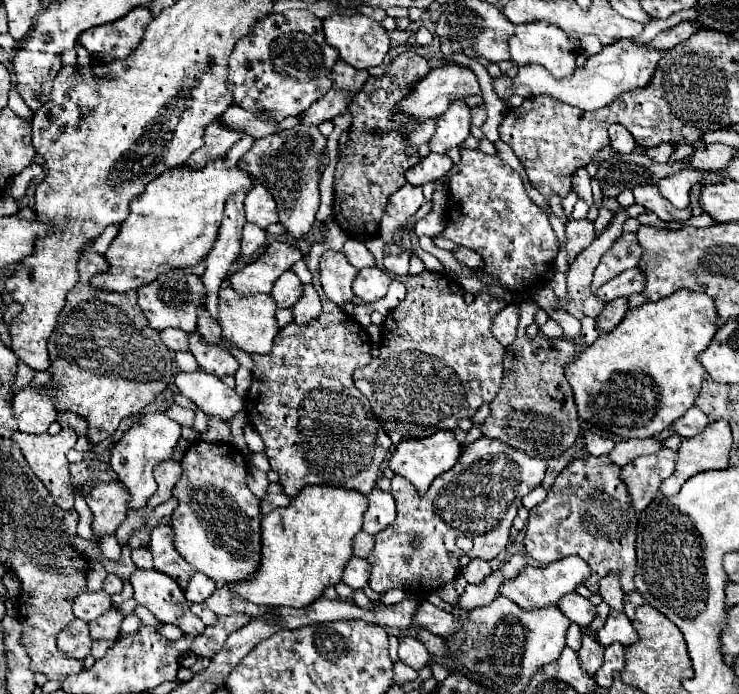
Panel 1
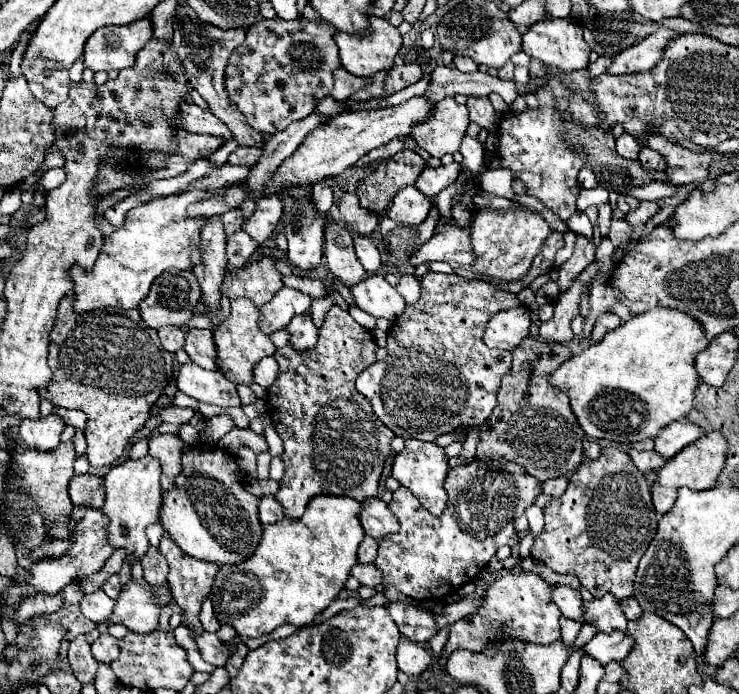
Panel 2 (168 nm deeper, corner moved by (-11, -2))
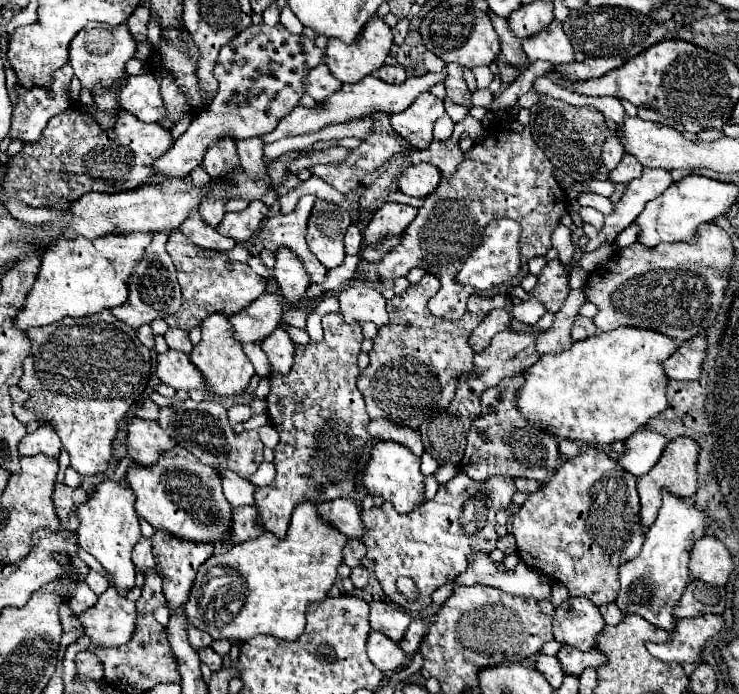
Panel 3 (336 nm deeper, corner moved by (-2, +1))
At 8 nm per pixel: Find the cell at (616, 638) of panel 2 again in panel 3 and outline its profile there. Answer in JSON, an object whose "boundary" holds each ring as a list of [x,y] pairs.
{"boundary":[[[562,647],[558,651],[558,661],[562,665],[562,671],[566,675],[580,675],[586,667],[600,667],[606,663],[606,657],[602,657],[602,653],[598,649],[590,649],[590,651],[578,651],[572,647]]]}

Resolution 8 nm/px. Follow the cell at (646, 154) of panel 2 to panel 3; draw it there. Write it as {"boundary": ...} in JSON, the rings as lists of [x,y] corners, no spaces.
{"boundary":[[[624,155],[620,165],[608,173],[608,181],[610,183],[622,183],[622,185],[628,185],[632,179],[640,177],[642,175],[642,165],[636,161],[636,157],[632,155]]]}

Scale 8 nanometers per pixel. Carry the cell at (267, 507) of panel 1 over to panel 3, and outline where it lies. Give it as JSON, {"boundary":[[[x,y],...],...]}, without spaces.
{"boundary":[[[234,507],[234,525],[230,539],[224,539],[224,545],[238,545],[244,543],[248,539],[256,539],[260,537],[260,533],[264,533],[264,529],[260,525],[256,525],[254,517],[258,515],[258,509],[252,507]]]}

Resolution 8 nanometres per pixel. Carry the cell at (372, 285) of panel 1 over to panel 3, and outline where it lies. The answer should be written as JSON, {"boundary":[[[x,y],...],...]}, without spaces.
{"boundary":[[[352,281],[350,287],[338,295],[338,303],[346,323],[372,321],[382,327],[388,321],[386,299],[376,291],[372,281]]]}

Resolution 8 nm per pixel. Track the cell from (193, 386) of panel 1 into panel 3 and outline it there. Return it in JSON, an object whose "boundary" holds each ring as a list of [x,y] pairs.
{"boundary":[[[168,349],[166,353],[160,353],[156,357],[156,373],[164,385],[170,385],[174,389],[208,391],[202,373],[194,365],[190,365],[188,355],[174,349]]]}

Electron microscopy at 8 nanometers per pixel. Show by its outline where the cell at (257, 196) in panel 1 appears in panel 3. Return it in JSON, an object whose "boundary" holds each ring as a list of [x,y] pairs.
{"boundary":[[[250,201],[250,205],[240,213],[226,213],[224,219],[216,225],[216,231],[232,237],[236,243],[248,241],[262,225],[268,215],[268,207],[262,201]]]}

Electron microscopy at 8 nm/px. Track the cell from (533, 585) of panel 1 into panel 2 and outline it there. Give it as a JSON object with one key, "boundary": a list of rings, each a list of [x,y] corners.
{"boundary":[[[505,572],[499,576],[483,594],[483,604],[473,616],[455,622],[449,630],[449,640],[445,644],[441,666],[445,666],[447,656],[455,648],[465,648],[471,652],[481,652],[487,642],[495,642],[499,638],[521,638],[535,644],[551,644],[559,640],[561,628],[559,618],[561,612],[551,600],[551,588],[557,584],[549,584],[535,572]]]}

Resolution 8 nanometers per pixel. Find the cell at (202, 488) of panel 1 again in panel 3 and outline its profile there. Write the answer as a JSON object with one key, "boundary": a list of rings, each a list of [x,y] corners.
{"boundary":[[[176,445],[168,453],[164,453],[154,465],[142,467],[132,465],[126,471],[124,483],[134,491],[136,497],[136,513],[146,519],[154,529],[164,529],[180,539],[196,541],[196,543],[212,543],[216,547],[222,547],[222,541],[230,537],[230,525],[232,525],[232,507],[228,505],[224,493],[222,493],[222,481],[216,469],[200,463],[194,455],[190,455],[188,449],[182,445]]]}

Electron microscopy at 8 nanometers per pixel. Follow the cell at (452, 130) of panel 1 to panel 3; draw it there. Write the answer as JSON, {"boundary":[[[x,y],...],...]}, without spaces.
{"boundary":[[[420,93],[420,97],[414,99],[414,105],[410,105],[410,109],[390,115],[390,121],[394,131],[402,135],[410,145],[426,149],[434,139],[432,137],[434,121],[442,115],[444,115],[442,99],[434,97],[432,93]]]}

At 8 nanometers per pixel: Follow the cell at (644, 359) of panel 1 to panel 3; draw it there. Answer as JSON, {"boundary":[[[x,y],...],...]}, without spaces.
{"boundary":[[[618,327],[584,341],[576,341],[562,353],[542,355],[524,373],[524,385],[518,389],[516,407],[526,421],[540,427],[542,431],[570,441],[582,441],[586,445],[602,447],[612,441],[626,441],[634,431],[646,425],[652,417],[668,407],[666,383],[668,377],[662,373],[662,361],[666,361],[678,343],[676,339],[664,337],[662,333],[636,327]]]}

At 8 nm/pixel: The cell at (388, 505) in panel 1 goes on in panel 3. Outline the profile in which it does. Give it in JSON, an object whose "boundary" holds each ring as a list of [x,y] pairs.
{"boundary":[[[334,499],[328,503],[318,505],[318,515],[328,525],[334,525],[334,529],[342,531],[342,535],[350,539],[360,539],[364,535],[360,509],[354,503],[354,499]]]}

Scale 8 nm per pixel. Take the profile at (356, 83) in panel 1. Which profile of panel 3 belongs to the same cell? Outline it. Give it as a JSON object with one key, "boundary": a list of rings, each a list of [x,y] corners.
{"boundary":[[[324,63],[310,69],[310,73],[304,79],[304,85],[306,85],[306,93],[316,103],[324,101],[326,97],[330,97],[330,93],[336,93],[342,87],[342,83],[328,71],[328,67]]]}

